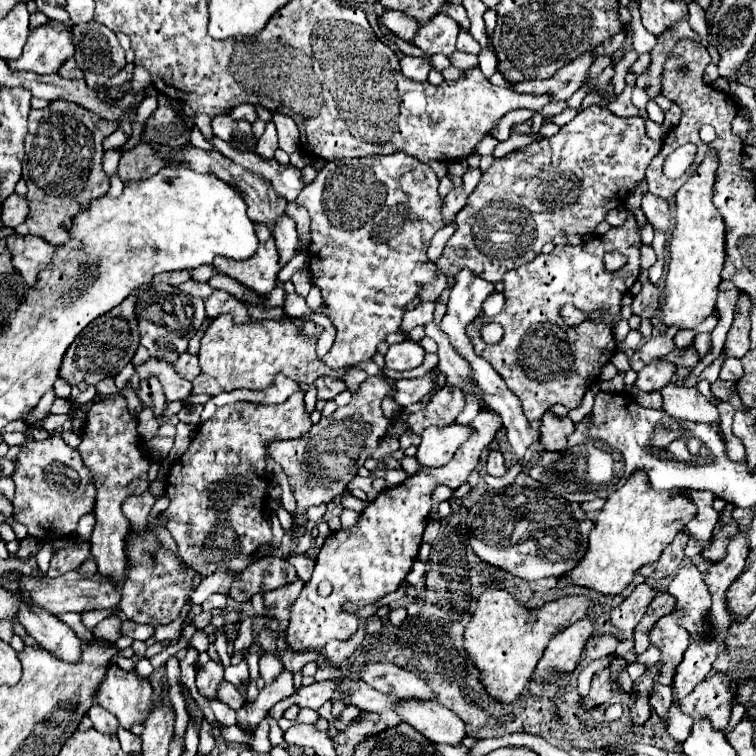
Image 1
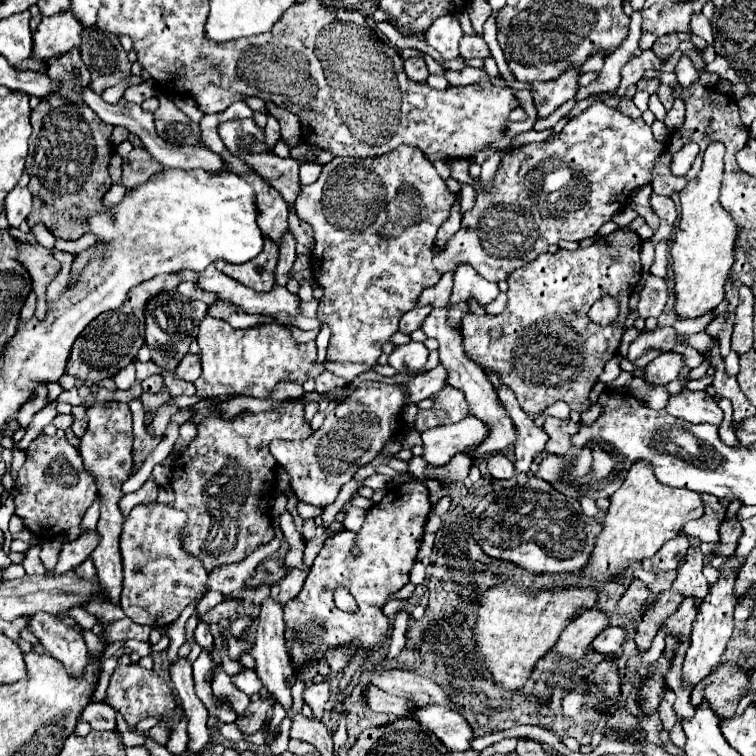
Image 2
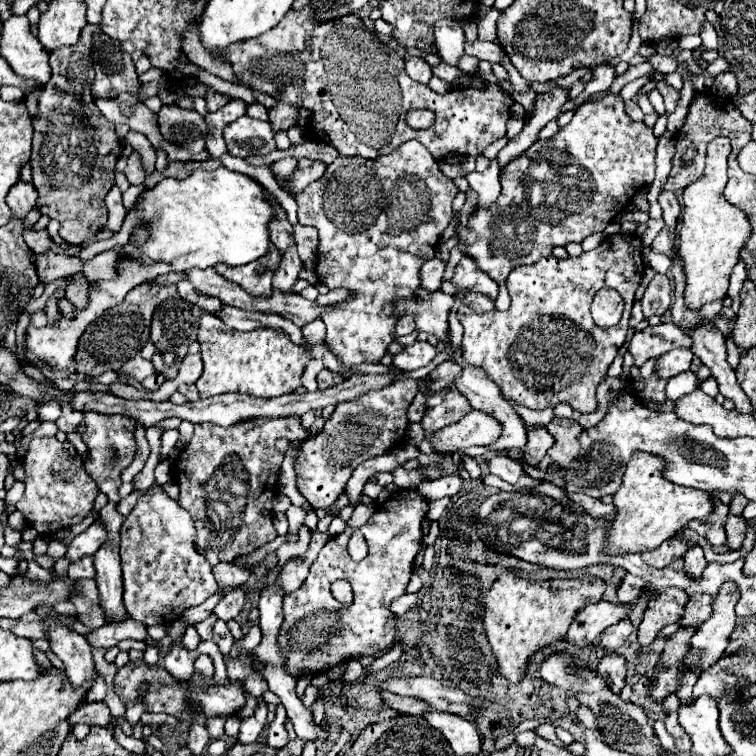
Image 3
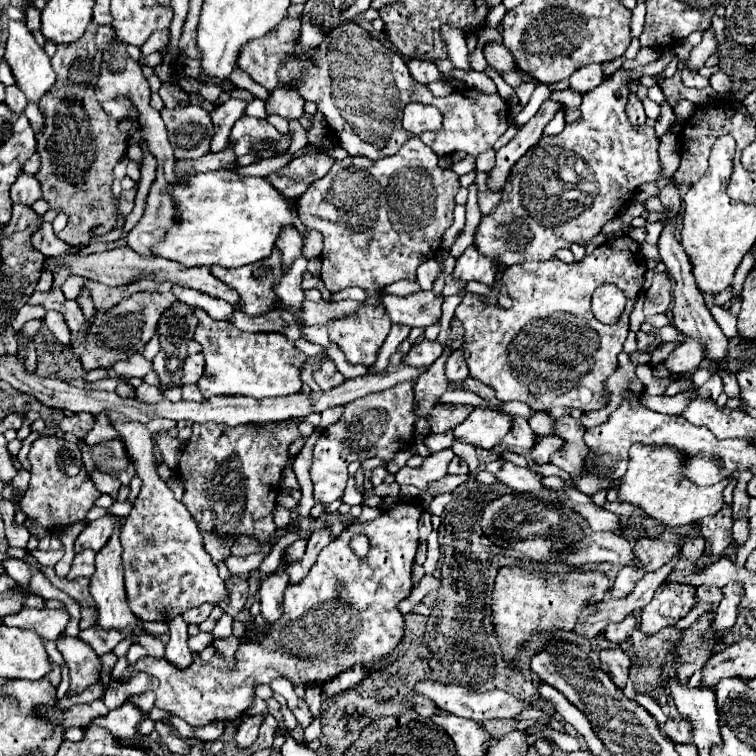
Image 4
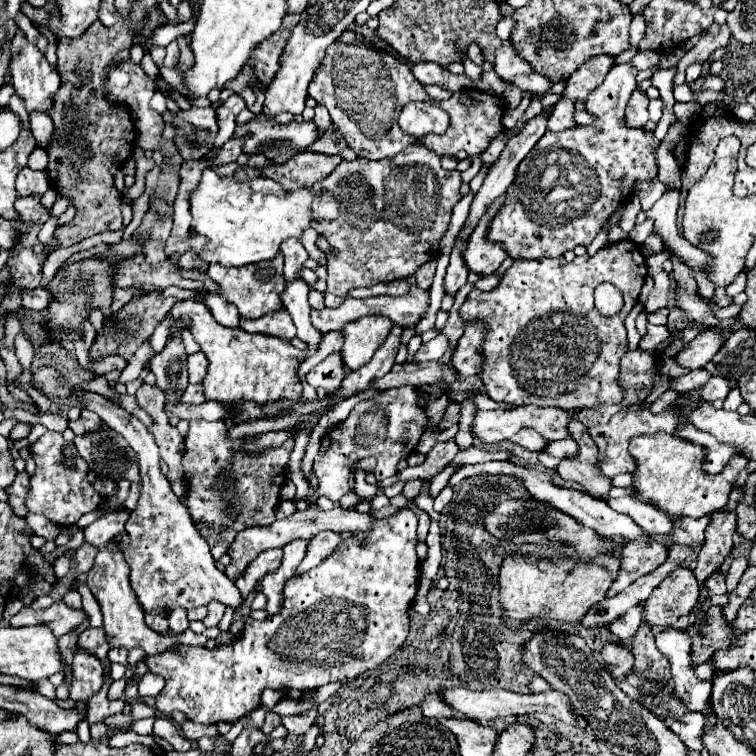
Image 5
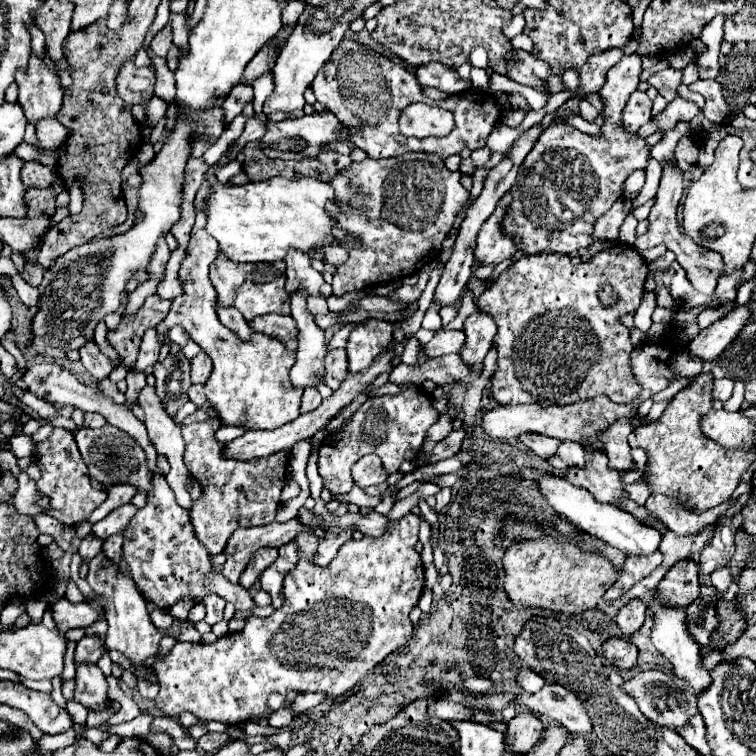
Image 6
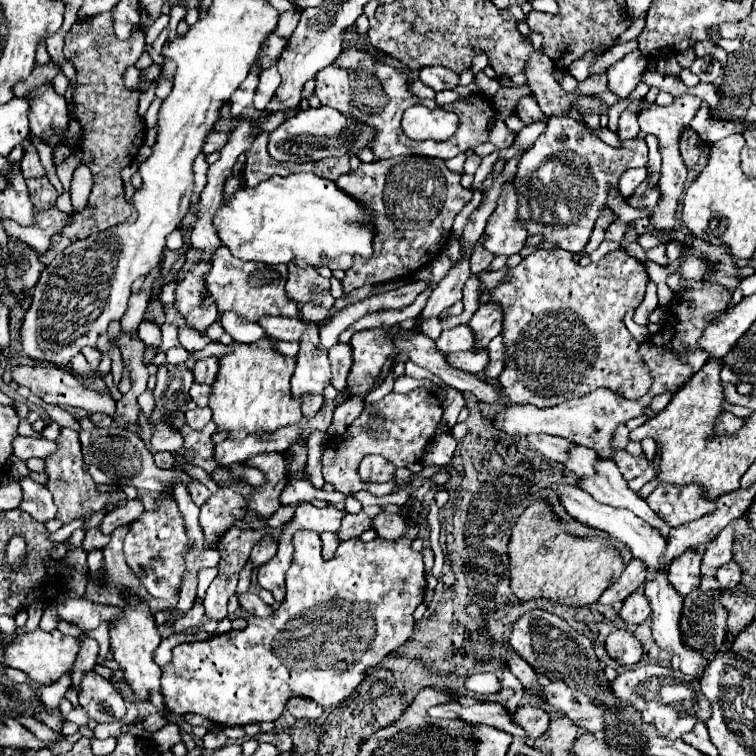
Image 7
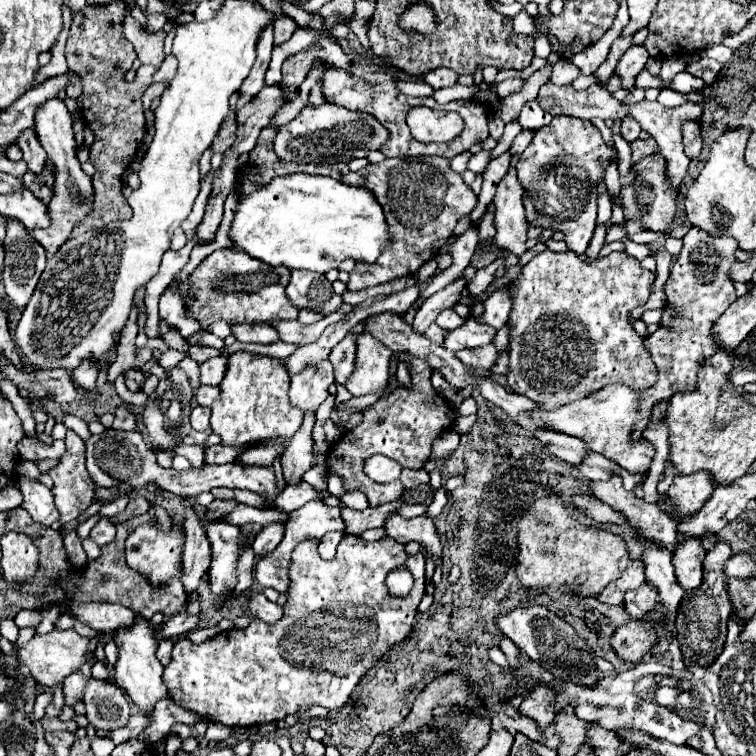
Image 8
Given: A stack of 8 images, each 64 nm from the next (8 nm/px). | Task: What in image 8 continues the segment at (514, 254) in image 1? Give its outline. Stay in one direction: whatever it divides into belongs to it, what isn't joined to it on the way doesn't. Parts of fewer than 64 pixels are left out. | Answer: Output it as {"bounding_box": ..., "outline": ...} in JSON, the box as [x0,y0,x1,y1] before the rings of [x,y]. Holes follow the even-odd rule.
{"bounding_box":[516,46,658,254],"outline":[[[630,46],[624,56],[618,60],[614,74],[620,76],[620,88],[632,88],[636,82],[636,76],[640,74],[640,70],[644,68],[648,60],[648,52],[644,52],[642,46]],[[569,116],[552,118],[550,124],[536,130],[532,144],[524,150],[516,164],[518,182],[524,188],[524,208],[526,220],[532,226],[542,230],[552,230],[564,234],[564,242],[568,250],[576,254],[584,254],[592,232],[596,228],[596,200],[598,200],[598,180],[604,176],[610,162],[618,162],[618,152],[606,146],[598,129],[589,121]],[[632,142],[632,164],[640,162],[642,158],[654,154],[654,150],[658,150],[656,142]]]}

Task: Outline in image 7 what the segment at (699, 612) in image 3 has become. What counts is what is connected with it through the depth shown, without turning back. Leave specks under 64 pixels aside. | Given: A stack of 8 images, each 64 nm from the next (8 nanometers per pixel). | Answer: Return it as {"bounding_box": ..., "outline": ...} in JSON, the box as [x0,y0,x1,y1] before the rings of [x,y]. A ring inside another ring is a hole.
{"bounding_box":[716,560,742,590],"outline":[[[732,560],[728,562],[726,566],[722,566],[718,572],[716,572],[716,580],[718,584],[722,586],[722,590],[728,590],[728,588],[736,588],[738,582],[740,582],[742,574],[740,574],[740,566]]]}

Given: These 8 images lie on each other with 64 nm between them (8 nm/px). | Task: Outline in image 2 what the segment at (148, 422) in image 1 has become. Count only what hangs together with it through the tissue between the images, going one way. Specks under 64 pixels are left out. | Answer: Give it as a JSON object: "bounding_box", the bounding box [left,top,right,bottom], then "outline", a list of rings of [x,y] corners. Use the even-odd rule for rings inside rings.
{"bounding_box":[140,386,172,411],"outline":[[[165,386],[158,394],[151,395],[144,392],[140,396],[140,399],[142,400],[145,411],[156,411],[161,405],[170,403],[172,401],[172,397],[168,392],[168,388],[166,388]]]}

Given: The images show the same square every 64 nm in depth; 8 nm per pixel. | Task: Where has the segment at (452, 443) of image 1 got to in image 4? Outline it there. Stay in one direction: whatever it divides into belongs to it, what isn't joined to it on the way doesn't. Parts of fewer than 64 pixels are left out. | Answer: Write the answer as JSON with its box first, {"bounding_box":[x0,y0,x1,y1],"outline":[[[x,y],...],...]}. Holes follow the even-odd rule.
{"bounding_box":[452,408,510,450],"outline":[[[474,408],[462,424],[452,428],[452,434],[458,442],[490,450],[506,436],[510,424],[510,416],[504,412]]]}

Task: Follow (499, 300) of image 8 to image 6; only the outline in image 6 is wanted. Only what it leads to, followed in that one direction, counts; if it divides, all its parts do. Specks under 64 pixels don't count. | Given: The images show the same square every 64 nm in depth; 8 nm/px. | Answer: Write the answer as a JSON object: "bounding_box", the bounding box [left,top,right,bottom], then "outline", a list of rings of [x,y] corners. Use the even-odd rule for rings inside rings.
{"bounding_box":[460,312,496,374],"outline":[[[474,312],[464,322],[464,334],[466,334],[466,342],[464,348],[460,350],[460,358],[468,368],[472,368],[472,372],[482,374],[484,356],[490,350],[492,336],[496,334],[496,324],[490,316],[482,316],[480,312]]]}

